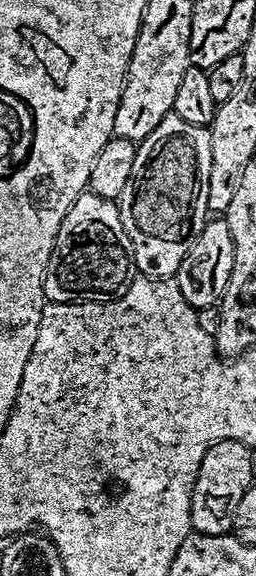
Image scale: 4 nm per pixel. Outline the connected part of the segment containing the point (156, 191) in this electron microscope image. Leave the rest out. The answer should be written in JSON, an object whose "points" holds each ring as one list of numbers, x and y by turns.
{"points":[[176,116,165,118,143,141,137,143,135,164,131,164,131,176,117,202,117,211,121,214,123,228,131,240,131,257,140,277,171,278,176,275,179,264,183,264,183,256,187,256,194,238,207,221,210,160,206,131]]}

